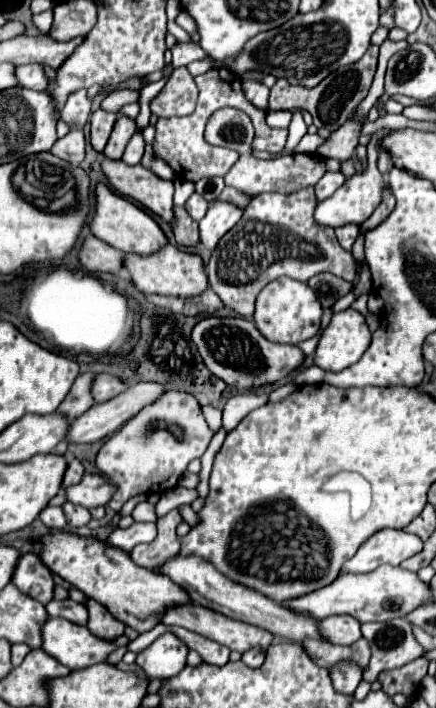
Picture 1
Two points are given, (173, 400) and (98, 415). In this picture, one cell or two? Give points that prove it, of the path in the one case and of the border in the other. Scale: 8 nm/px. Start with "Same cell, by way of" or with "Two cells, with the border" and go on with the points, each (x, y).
Two cells, with the border (108, 438), (118, 431), (122, 425), (130, 421), (132, 417), (135, 417), (144, 407), (157, 402), (167, 390)

